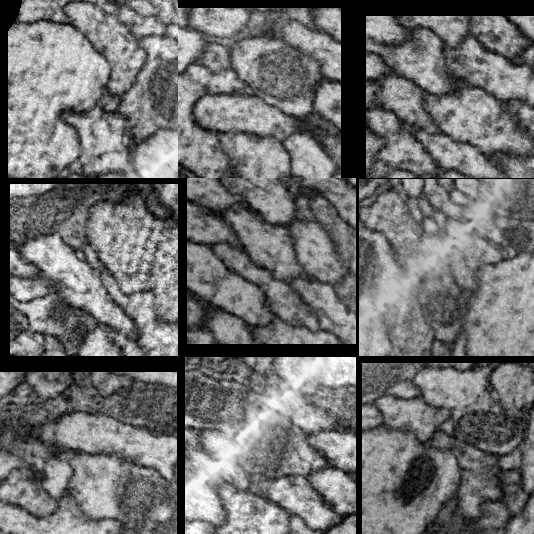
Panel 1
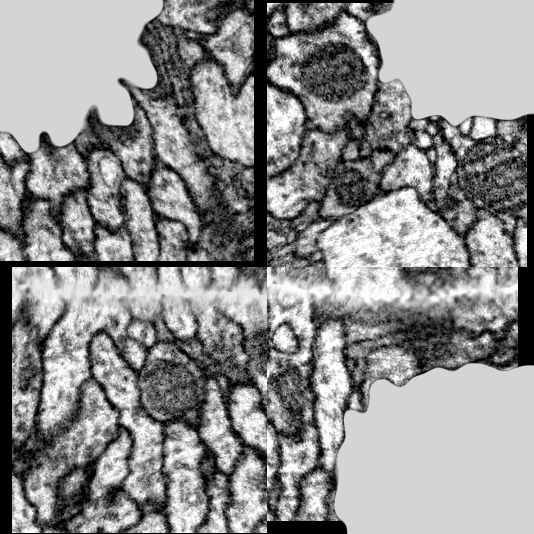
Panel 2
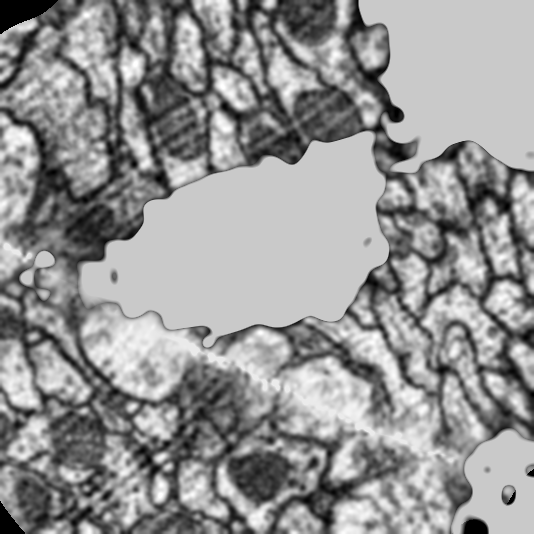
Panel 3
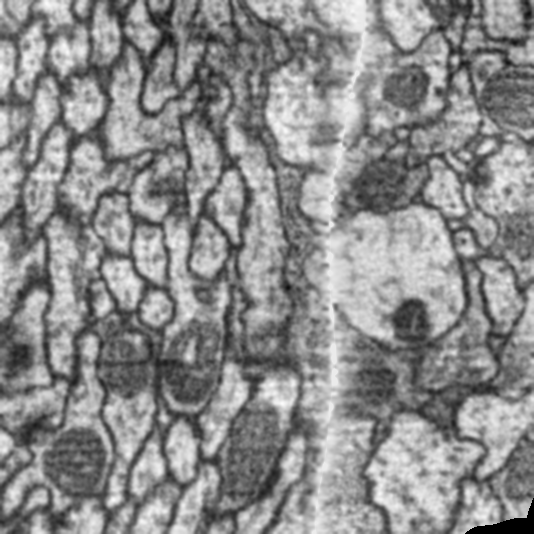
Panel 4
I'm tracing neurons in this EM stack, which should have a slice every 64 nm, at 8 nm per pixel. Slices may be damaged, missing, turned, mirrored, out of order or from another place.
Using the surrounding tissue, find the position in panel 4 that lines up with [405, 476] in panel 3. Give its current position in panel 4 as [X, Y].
[287, 19]

